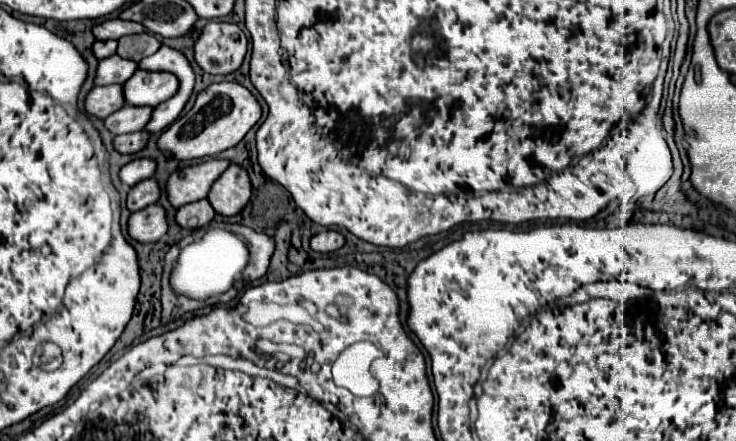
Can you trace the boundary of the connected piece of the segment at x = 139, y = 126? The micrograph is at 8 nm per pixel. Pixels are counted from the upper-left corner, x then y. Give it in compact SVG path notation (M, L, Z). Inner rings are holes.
M125 105L125 107L121 107L119 111L115 111L113 115L109 115L105 119L105 127L113 135L143 131L145 125L147 125L147 121L151 121L151 115L153 115L153 107Z

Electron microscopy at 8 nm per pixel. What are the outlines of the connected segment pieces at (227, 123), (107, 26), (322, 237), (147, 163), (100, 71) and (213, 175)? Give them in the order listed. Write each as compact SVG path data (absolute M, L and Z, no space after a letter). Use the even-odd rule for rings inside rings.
M235 81L213 83L197 95L197 101L191 111L181 115L157 141L163 153L169 153L177 159L199 159L217 155L229 147L235 147L247 131L261 119L263 109L257 97Z
M111 19L105 21L97 27L93 27L93 35L101 41L105 39L121 39L123 35L133 35L133 33L143 33L145 27L135 21L123 21L123 19Z
M321 231L317 233L313 239L311 239L311 249L315 251L321 251L321 253L327 253L327 251L335 251L339 247L345 245L345 237L339 233L339 231Z
M141 157L141 159L135 159L131 163L127 163L123 169L121 169L121 181L123 185L131 187L147 177L153 177L155 175L155 169L157 169L157 161L149 159L149 157Z
M113 55L113 57L107 57L107 59L101 59L99 61L95 83L97 85L125 83L137 69L139 69L139 63L129 61L129 59L123 59L119 55Z
M209 159L171 173L167 181L167 195L171 205L181 207L185 203L205 199L215 179L219 179L227 167L229 163L225 159Z

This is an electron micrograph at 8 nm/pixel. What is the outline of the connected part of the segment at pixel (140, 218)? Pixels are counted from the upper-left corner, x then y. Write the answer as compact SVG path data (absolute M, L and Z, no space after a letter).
M155 203L151 207L145 207L143 211L135 211L129 219L129 235L141 243L155 243L167 233L167 211Z

